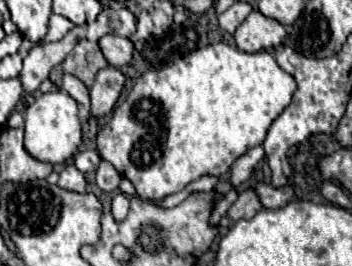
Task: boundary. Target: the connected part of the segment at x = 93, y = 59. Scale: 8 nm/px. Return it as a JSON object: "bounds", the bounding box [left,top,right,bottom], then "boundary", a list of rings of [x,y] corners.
{"bounds":[49,40,108,88],"boundary":[[[80,40],[74,46],[74,50],[66,56],[66,60],[53,68],[49,79],[58,88],[61,88],[64,72],[70,72],[70,74],[78,76],[86,86],[92,86],[96,72],[106,66],[108,66],[108,62],[104,60],[98,44],[88,42],[88,40]]]}

